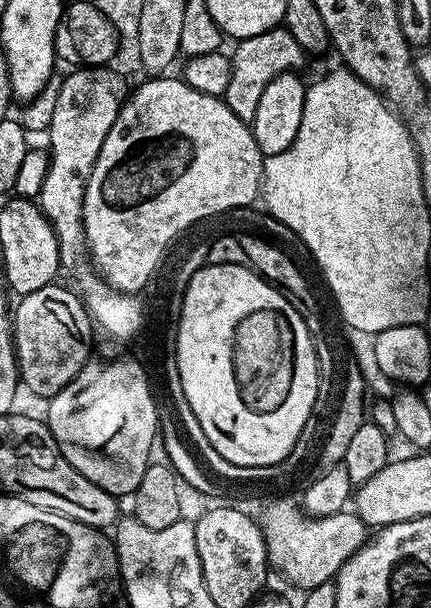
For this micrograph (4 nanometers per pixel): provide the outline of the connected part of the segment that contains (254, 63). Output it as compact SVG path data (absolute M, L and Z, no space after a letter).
M280 25L269 29L265 33L257 33L257 37L240 39L234 44L235 52L230 52L231 72L229 73L229 87L221 98L250 125L253 117L257 113L257 101L261 101L261 93L265 93L265 85L273 81L278 75L286 75L288 72L295 73L300 69L305 52L297 41L293 41L293 33L289 33L287 28Z

